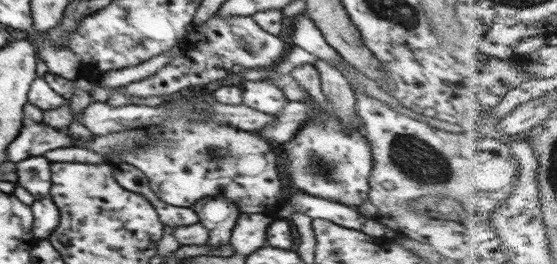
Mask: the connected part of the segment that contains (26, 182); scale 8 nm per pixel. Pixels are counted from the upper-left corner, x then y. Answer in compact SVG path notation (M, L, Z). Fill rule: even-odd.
M44 157L23 159L17 165L17 184L35 198L46 197L51 189L50 163Z

